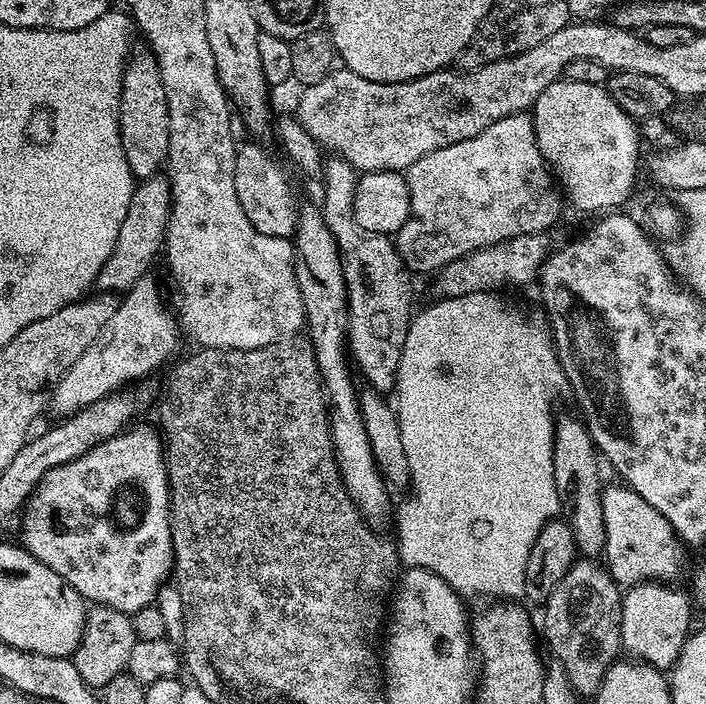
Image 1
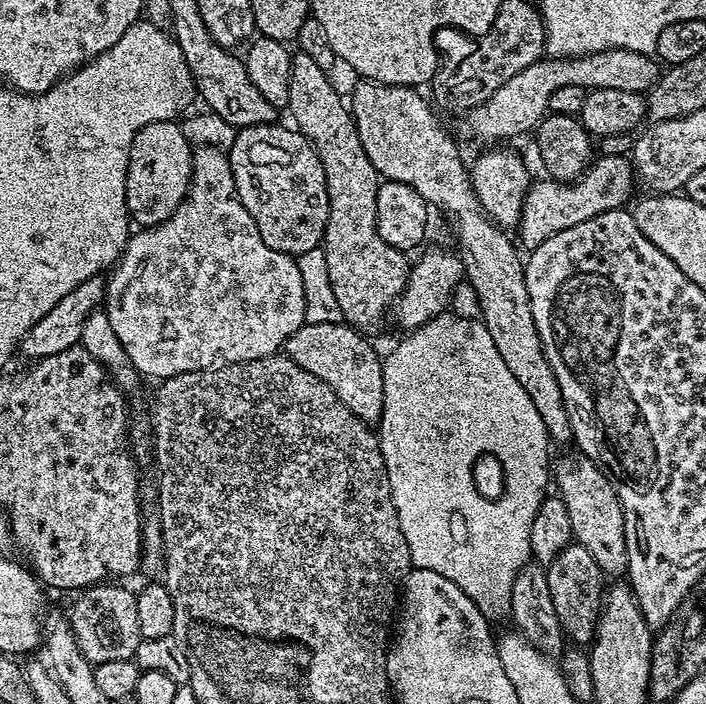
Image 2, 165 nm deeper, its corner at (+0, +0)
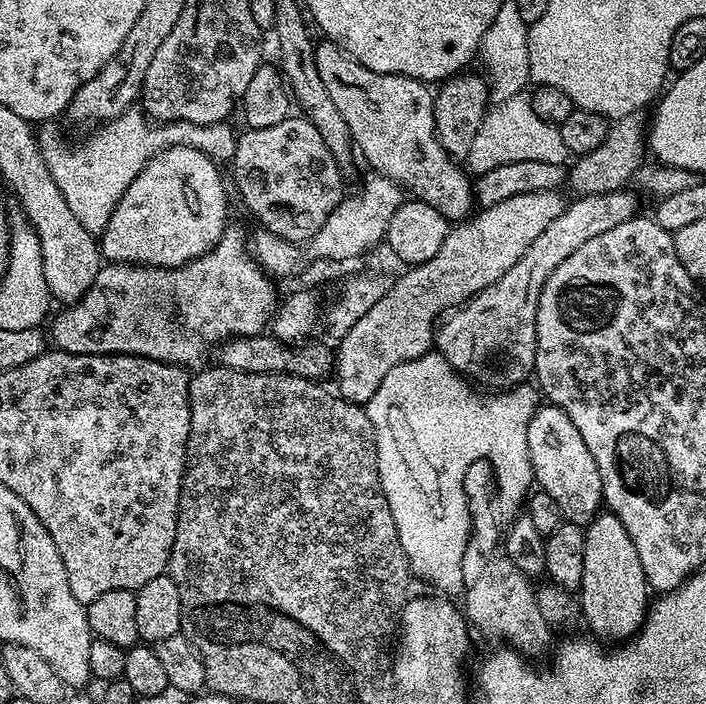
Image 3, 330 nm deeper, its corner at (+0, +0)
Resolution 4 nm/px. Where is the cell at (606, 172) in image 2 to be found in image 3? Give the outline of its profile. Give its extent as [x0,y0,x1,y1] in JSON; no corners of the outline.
[334,190,566,405]

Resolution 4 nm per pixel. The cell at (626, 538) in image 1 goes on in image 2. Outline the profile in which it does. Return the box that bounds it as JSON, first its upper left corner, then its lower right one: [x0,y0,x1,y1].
[554,454,628,578]

